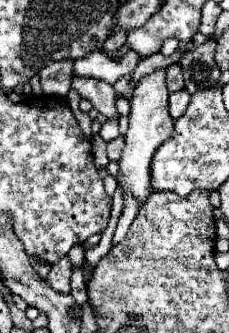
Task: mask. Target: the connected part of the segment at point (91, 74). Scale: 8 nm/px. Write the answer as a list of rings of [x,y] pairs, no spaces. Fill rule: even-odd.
[[[91,52],[91,56],[85,56],[83,60],[73,62],[73,76],[81,78],[97,78],[107,84],[115,84],[117,78],[129,76],[129,72],[135,70],[135,64],[139,62],[139,54],[127,52],[123,60],[111,60],[105,56],[105,52]]]

